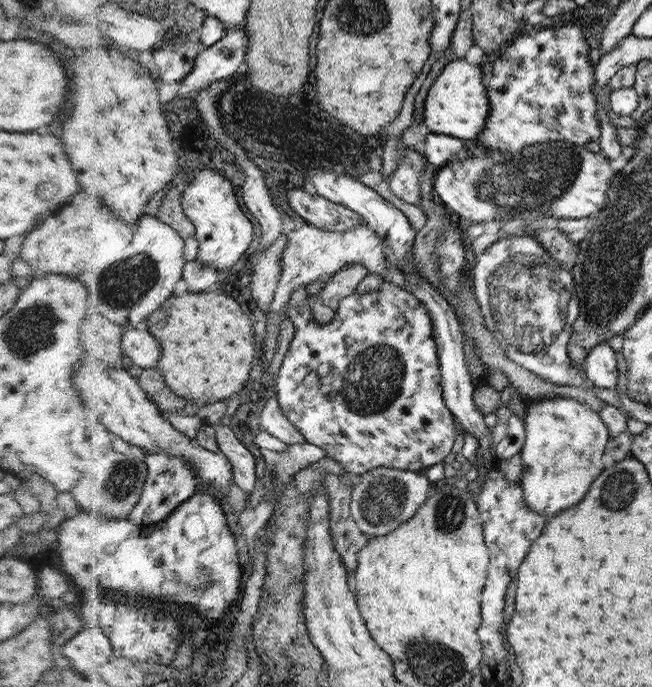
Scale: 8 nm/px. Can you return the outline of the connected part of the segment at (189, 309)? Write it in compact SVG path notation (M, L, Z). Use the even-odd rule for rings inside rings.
M219 289L203 293L189 291L184 295L174 295L149 318L146 326L162 343L163 355L158 363L171 387L188 403L198 405L214 404L239 393L250 380L254 360L256 360L256 332L254 322L242 310L240 302Z

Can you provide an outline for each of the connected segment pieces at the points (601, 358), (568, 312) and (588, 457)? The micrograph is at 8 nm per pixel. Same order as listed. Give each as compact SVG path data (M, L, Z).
M609 341L595 346L585 360L584 372L595 386L614 389L618 382L616 355Z
M522 236L492 244L477 255L476 265L471 272L474 274L472 291L481 308L486 329L495 336L507 357L548 382L558 386L582 387L582 369L572 366L567 351L572 325L579 314L579 298L570 271L560 269L557 260L532 236Z
M574 398L534 399L528 400L528 415L524 418L525 444L520 452L522 457L522 478L521 486L524 490L524 499L528 502L530 511L543 514L551 519L558 512L580 503L580 500L587 497L591 490L590 484L595 482L596 476L605 470L602 464L602 456L608 444L608 430L604 421L600 420L598 412L592 409L592 405L578 402Z

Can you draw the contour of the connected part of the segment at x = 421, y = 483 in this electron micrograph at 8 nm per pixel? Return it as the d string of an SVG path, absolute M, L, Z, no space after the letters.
M378 467L362 475L353 486L351 515L359 529L367 535L385 536L399 528L424 506L431 494L430 480L418 472Z

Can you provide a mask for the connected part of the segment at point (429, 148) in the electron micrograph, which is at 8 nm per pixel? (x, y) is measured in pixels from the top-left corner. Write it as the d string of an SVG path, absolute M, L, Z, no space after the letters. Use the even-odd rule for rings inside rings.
M428 133L423 156L427 162L439 169L462 155L463 146L461 138L447 134Z

